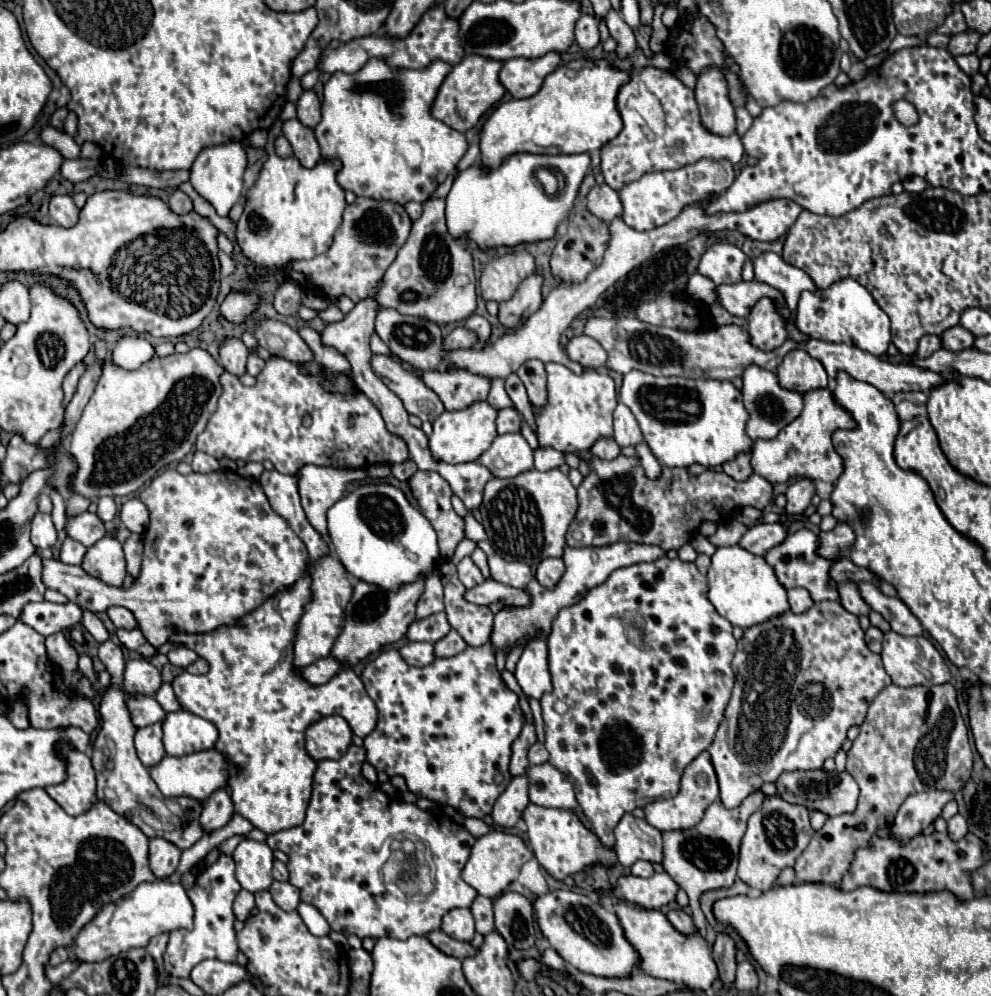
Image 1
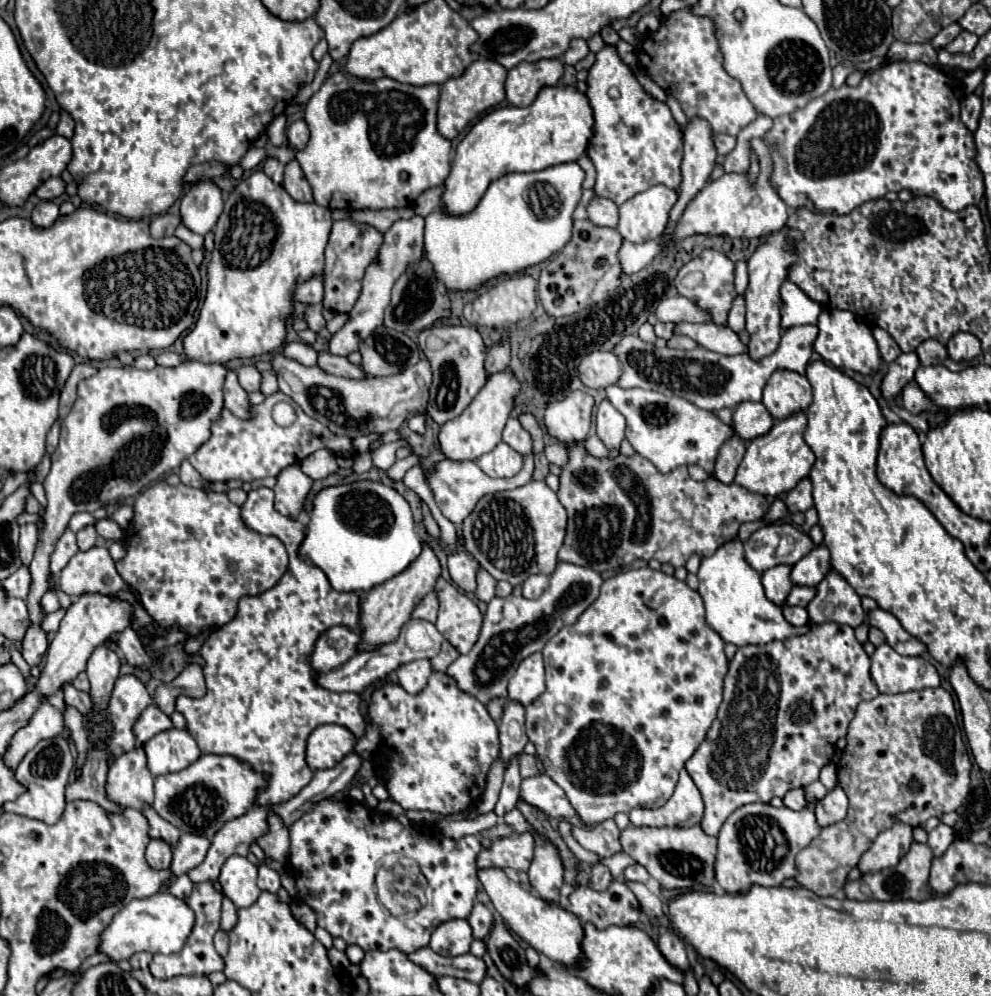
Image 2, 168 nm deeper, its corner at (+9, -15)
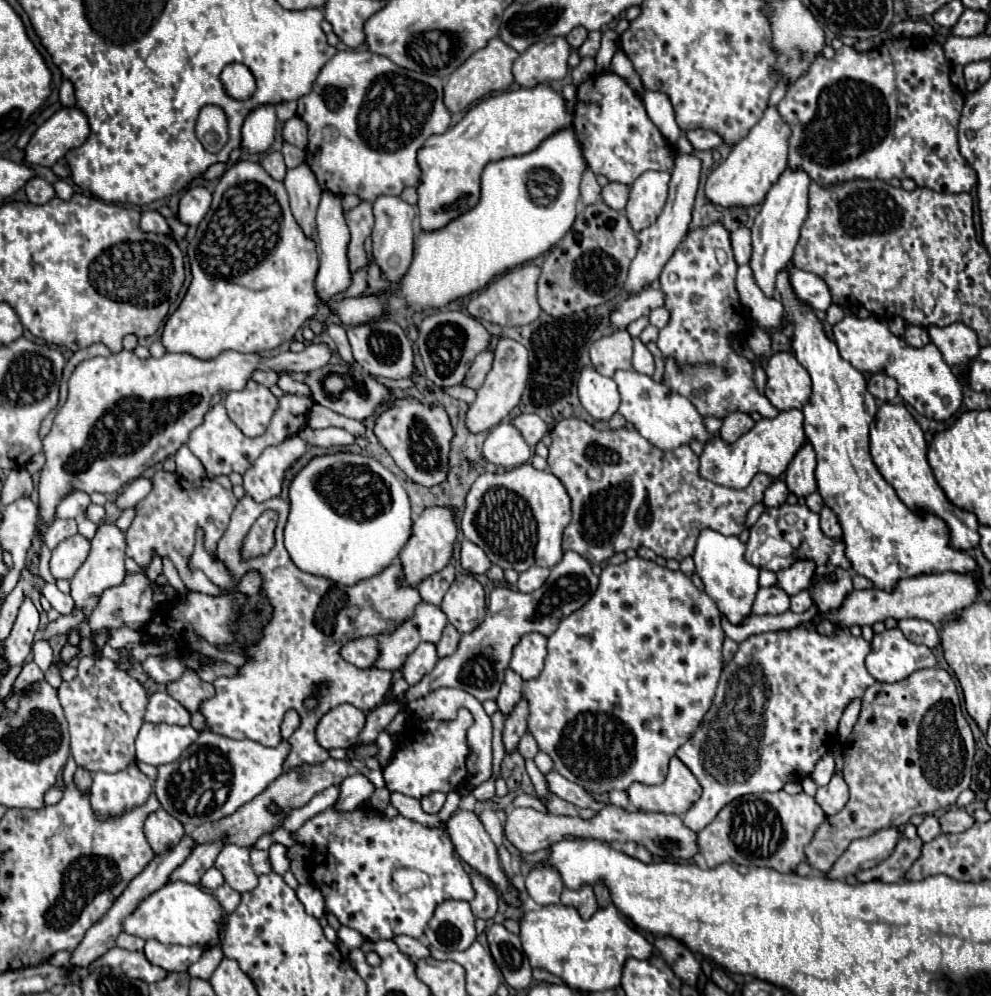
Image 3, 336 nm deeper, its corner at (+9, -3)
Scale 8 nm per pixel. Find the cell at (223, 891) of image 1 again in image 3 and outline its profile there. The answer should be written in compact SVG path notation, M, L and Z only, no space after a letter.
M150 939L144 945L146 959L166 971L188 971L188 967L196 963L204 951L206 947L202 945L164 945L156 939Z

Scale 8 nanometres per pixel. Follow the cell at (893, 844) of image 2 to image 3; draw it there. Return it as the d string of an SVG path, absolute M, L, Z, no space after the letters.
M888 827L876 831L868 839L856 839L850 843L848 851L834 863L834 867L826 873L828 879L844 879L846 875L854 875L868 865L876 865L882 859L890 857L896 843L902 839L902 831L898 827Z

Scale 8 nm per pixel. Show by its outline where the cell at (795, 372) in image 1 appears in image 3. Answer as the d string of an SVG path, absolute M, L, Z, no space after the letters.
M774 353L766 361L766 391L764 395L778 411L802 409L812 393L808 371L792 353Z

